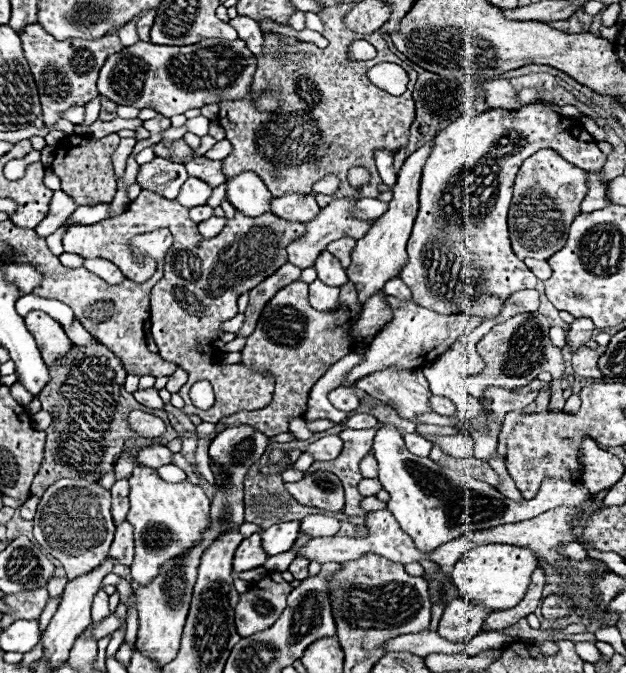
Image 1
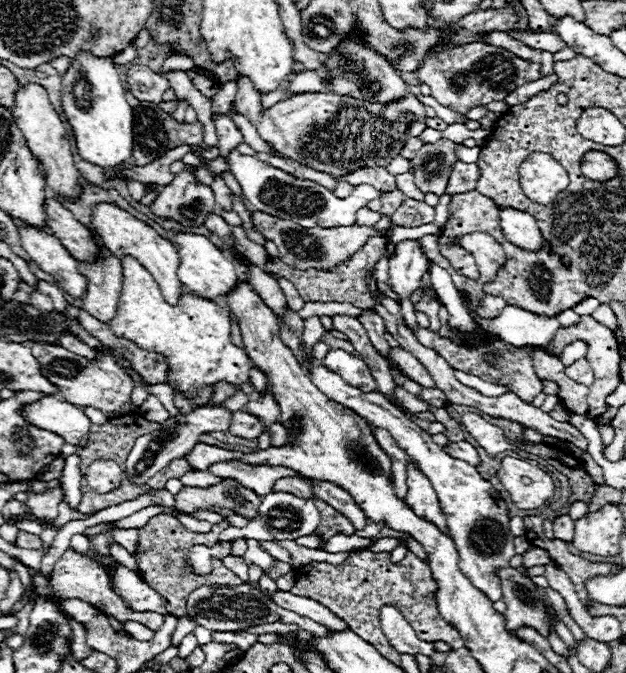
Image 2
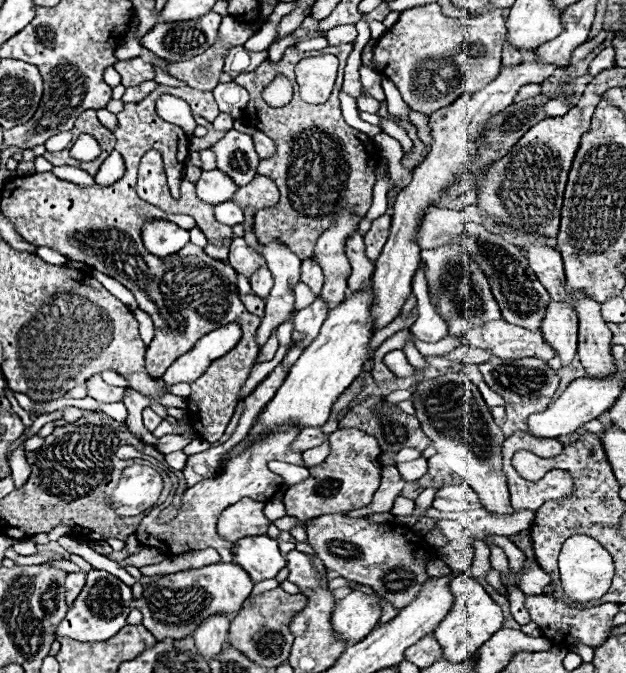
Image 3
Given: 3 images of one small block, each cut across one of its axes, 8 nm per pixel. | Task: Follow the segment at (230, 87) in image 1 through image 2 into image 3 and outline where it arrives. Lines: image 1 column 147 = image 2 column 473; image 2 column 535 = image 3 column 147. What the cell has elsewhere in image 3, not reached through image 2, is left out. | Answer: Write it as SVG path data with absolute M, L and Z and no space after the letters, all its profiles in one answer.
M130 58L130 60L120 60L114 66L120 76L122 76L122 86L130 88L130 86L138 86L146 80L154 80L154 68L152 64L142 62L142 58Z

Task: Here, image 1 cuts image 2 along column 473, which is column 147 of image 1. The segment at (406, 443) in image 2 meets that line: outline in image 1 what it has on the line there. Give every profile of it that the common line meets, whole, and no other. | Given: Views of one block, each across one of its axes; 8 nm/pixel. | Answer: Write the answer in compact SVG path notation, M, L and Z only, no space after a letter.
M136 466L130 476L130 512L126 520L134 526L136 554L132 562L132 578L140 584L152 582L160 566L184 554L202 540L202 532L208 528L210 500L204 490L192 484L188 478L182 482L164 482L154 468Z

